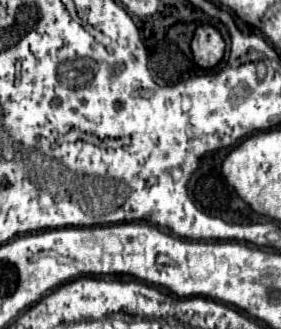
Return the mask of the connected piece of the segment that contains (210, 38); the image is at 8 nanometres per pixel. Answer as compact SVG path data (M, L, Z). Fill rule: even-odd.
M199 26L191 42L191 52L199 68L211 70L221 62L225 52L225 42L213 26Z

